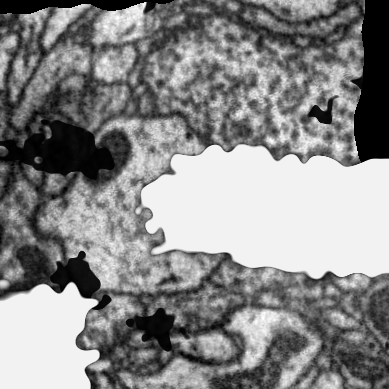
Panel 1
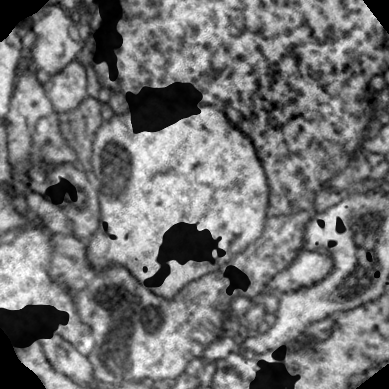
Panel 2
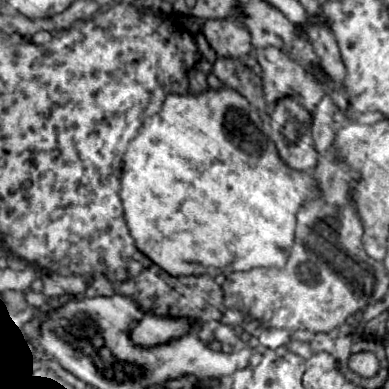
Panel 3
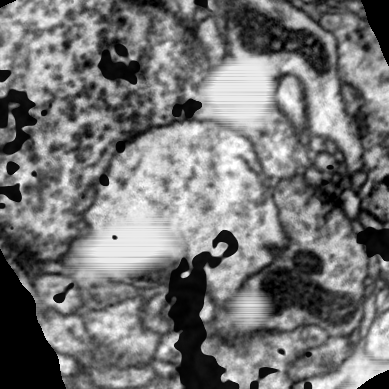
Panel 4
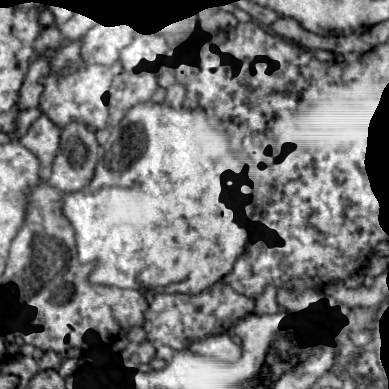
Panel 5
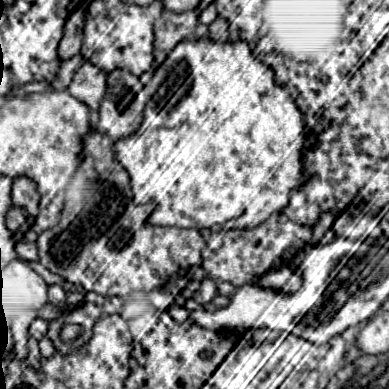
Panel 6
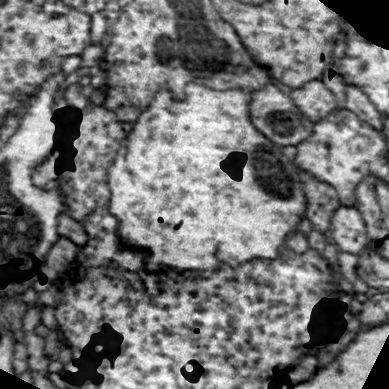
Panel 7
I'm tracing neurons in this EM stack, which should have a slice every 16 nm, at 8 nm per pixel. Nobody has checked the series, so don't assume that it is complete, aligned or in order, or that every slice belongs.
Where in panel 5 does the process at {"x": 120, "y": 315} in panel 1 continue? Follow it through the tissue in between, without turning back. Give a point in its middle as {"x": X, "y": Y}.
{"x": 46, "y": 297}

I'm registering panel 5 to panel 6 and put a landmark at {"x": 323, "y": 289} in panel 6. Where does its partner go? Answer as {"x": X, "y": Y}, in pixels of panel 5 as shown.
{"x": 262, "y": 360}

